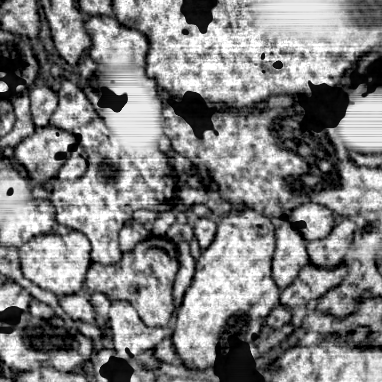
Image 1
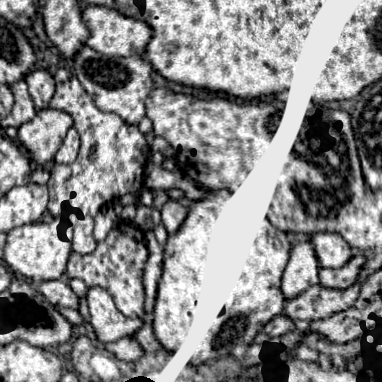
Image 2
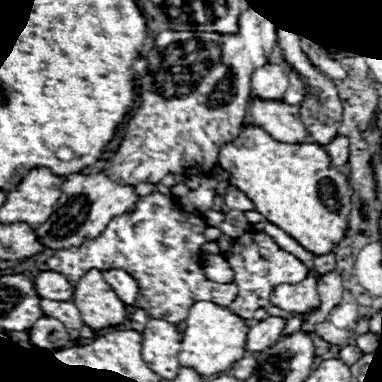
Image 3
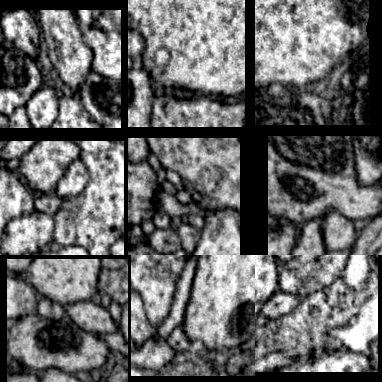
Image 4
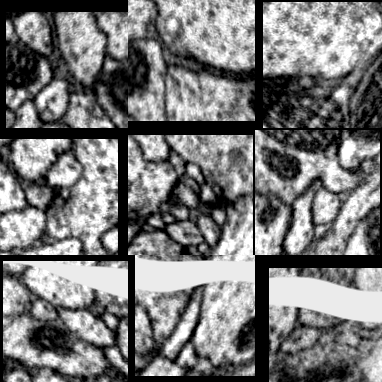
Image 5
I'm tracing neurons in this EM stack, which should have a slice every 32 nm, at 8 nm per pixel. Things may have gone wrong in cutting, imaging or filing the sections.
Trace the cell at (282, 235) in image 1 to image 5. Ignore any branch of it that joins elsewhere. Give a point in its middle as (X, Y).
(299, 235)

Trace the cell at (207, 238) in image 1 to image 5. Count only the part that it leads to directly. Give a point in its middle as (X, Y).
(211, 231)

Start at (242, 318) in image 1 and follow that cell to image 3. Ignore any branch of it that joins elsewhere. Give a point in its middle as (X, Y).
(295, 187)

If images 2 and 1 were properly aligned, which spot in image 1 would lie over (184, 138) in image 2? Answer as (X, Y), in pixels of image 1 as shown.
(201, 154)

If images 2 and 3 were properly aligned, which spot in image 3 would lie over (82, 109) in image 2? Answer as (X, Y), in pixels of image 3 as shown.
(90, 257)

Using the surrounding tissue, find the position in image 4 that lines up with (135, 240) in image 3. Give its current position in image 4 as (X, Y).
(119, 178)

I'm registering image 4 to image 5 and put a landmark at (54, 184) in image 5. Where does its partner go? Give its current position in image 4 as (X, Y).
(64, 193)

